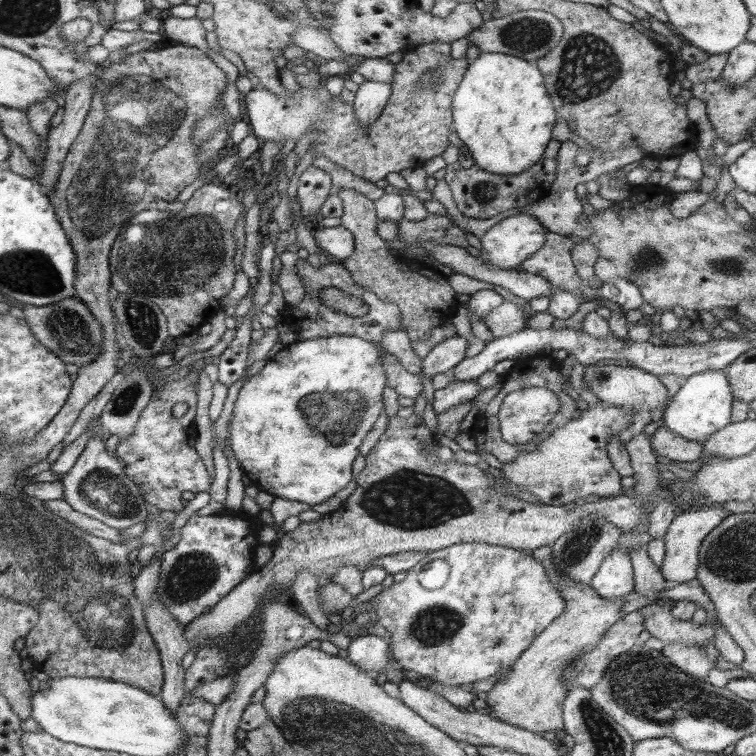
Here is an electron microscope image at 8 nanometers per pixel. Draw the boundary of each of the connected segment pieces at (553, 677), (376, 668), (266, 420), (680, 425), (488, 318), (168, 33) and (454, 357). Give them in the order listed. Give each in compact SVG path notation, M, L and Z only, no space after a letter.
M541 546L529 554L543 564L551 584L559 588L559 594L565 600L565 610L557 616L553 624L549 624L547 630L537 634L537 638L529 644L527 650L523 650L511 674L507 676L507 682L497 684L487 692L487 698L485 698L487 716L493 712L491 714L493 718L499 718L503 722L513 724L515 728L521 728L533 734L541 734L541 732L561 734L563 730L561 714L563 714L563 700L567 692L565 672L573 666L573 662L583 652L595 650L595 646L603 640L603 636L611 630L611 626L625 618L621 608L633 594L637 594L637 590L633 590L625 598L603 598L591 588L591 584L579 586L571 582L567 584L561 582L551 564L551 546Z
M365 634L355 636L347 648L347 660L353 662L357 670L365 670L365 674L383 674L385 670L399 670L397 664L389 664L385 660L387 644L383 638Z
M331 334L329 338L315 338L315 340L303 340L303 342L295 342L285 346L283 350L279 350L273 358L267 360L267 364L249 380L243 382L235 406L233 406L233 414L231 414L231 426L229 426L229 444L231 450L237 458L237 462L241 464L241 472L251 480L251 484L261 492L271 494L273 498L285 498L285 500L295 500L295 502L305 502L311 508L315 504L327 502L329 498L333 498L335 492L339 492L341 488L345 488L351 482L351 462L357 454L357 446L361 444L361 438L371 430L373 422L377 420L379 412L385 408L383 406L383 388L387 388L387 376L381 364L381 354L379 350L361 338L355 336L341 336L341 334Z
M723 370L693 374L681 382L679 392L669 400L667 408L663 410L661 428L667 428L671 434L677 434L689 442L699 442L703 446L715 432L731 424L733 400L735 398L729 390L729 382Z
M507 300L501 306L493 308L489 314L481 316L481 318L483 318L483 324L487 326L487 330L491 332L493 338L503 338L511 332L517 332L517 330L525 328L521 310L517 310L517 306L507 302Z
M167 18L161 24L161 34L165 40L171 40L179 46L193 46L207 56L211 56L211 48L205 42L205 30L197 18Z
M457 334L439 342L423 358L423 366L421 366L423 374L431 378L437 372L445 372L449 368L455 368L465 358L465 348L467 348L467 340L457 336Z

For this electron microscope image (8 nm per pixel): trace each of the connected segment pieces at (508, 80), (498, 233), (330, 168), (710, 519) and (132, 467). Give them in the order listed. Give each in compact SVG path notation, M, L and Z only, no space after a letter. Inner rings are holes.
M481 52L467 68L455 96L453 96L453 132L459 136L467 152L471 152L475 166L493 174L521 174L543 158L543 150L551 140L551 126L557 120L555 108L543 84L543 74L537 66L523 58L509 54Z
M517 214L517 216L509 216L501 222L497 222L495 226L491 226L483 236L481 236L481 262L501 268L501 270L519 270L521 264L533 256L541 246L543 246L543 226L535 220L529 218L525 214Z
M323 156L315 158L311 164L315 168L325 170L331 176L331 186L335 188L335 192L339 192L339 190L353 190L353 192L357 192L357 194L373 200L373 202L377 202L381 196L385 196L385 190L377 188L373 182L367 182L367 180L343 170L341 166L337 166L335 162L331 162L331 160L323 158Z
M709 504L709 506L699 506L699 508L691 508L689 512L679 512L673 522L669 524L667 532L665 532L665 558L663 564L659 566L659 574L663 576L663 580L671 580L671 582L687 582L697 578L697 568L699 568L699 548L703 546L703 540L717 528L721 526L731 514L727 512L725 504Z
M187 380L169 382L161 390L153 392L149 404L143 408L135 424L133 434L117 444L115 456L123 460L127 476L141 488L147 506L155 506L161 512L175 510L175 514L179 514L181 512L179 498L183 490L199 494L207 492L207 488L211 486L211 478L207 478L209 474L193 450L195 442L193 418L195 418L193 386ZM177 402L183 402L187 406L187 412L181 418L175 418L171 414L171 408Z

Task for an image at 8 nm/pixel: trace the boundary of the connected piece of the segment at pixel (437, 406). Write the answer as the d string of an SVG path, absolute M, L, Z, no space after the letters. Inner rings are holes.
M457 380L457 382L447 384L445 388L435 390L431 406L439 414L439 412L443 412L447 408L453 408L455 404L473 402L473 398L477 398L477 394L481 390L483 388L477 384L477 380Z

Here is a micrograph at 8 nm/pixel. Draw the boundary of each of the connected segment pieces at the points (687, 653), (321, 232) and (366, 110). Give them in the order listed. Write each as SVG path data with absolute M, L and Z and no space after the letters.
M669 644L669 646L661 648L661 654L671 662L673 668L687 672L687 676L691 676L695 680L707 680L707 672L711 670L711 664L707 660L705 650Z
M313 226L311 232L321 254L327 256L331 262L343 262L345 258L351 258L355 238L351 238L351 234L343 226L337 228Z
M365 80L359 84L359 90L353 96L353 110L361 124L375 122L391 98L391 84L389 82L369 82Z

